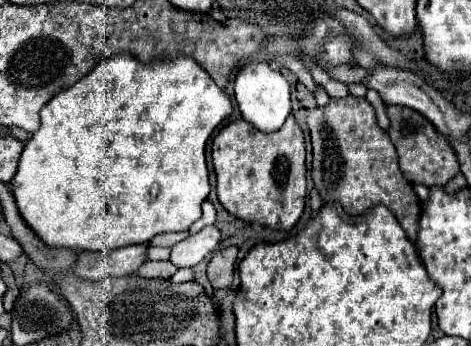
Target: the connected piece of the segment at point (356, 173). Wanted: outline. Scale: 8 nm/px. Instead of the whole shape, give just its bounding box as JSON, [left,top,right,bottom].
[308,96,420,240]

